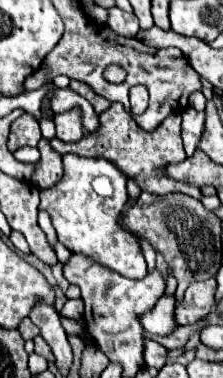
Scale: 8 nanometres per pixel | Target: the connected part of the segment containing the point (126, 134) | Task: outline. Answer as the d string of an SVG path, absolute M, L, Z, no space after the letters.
M113 102L109 110L101 112L99 120L101 120L99 132L87 134L79 142L73 142L73 144L67 144L59 138L53 138L51 140L53 150L57 150L59 154L73 152L73 154L87 156L87 158L105 158L111 164L115 164L123 174L127 174L127 178L137 180L141 190L145 190L149 194L155 194L155 196L163 196L163 194L169 194L169 192L183 192L183 194L189 194L197 200L203 198L199 188L161 176L161 166L163 164L179 162L179 160L187 158L185 150L183 150L183 140L181 140L181 116L171 114L163 120L163 124L157 130L145 132L135 124L135 120L115 120L115 102Z

